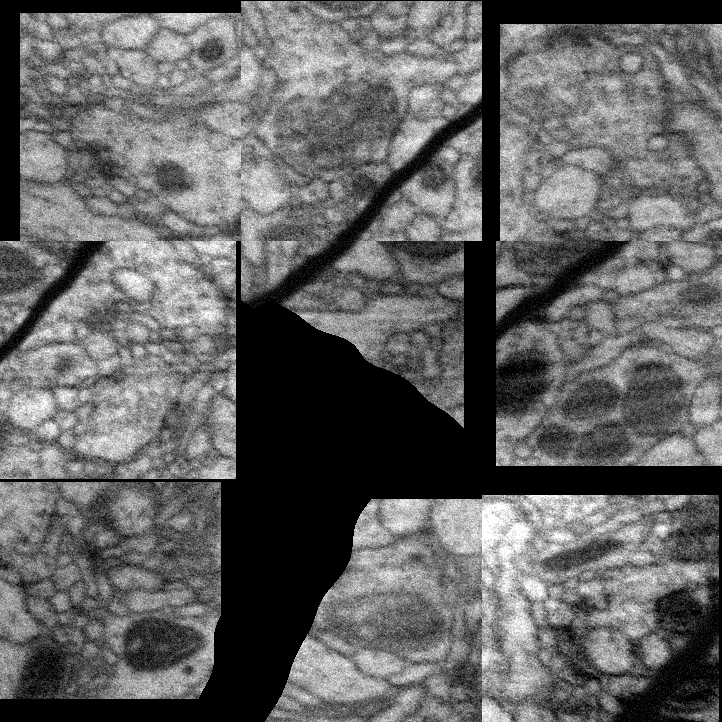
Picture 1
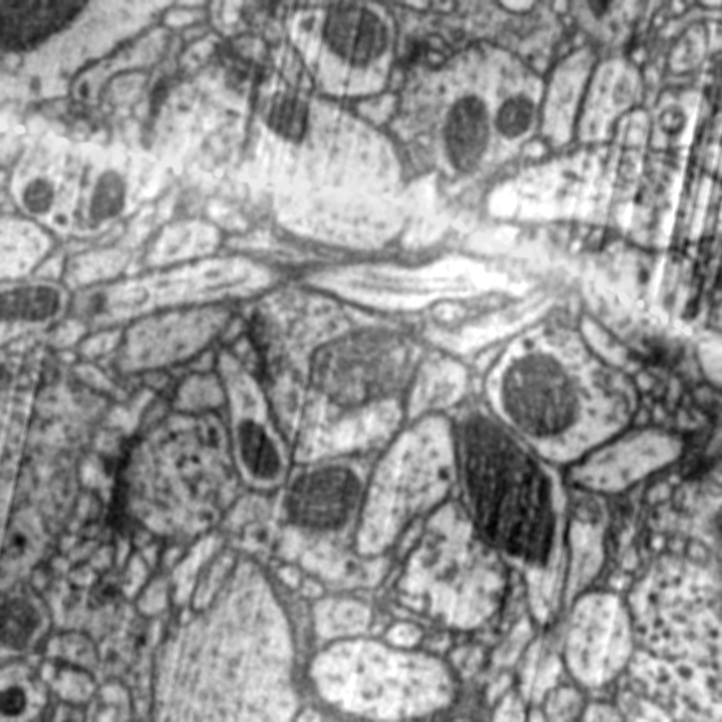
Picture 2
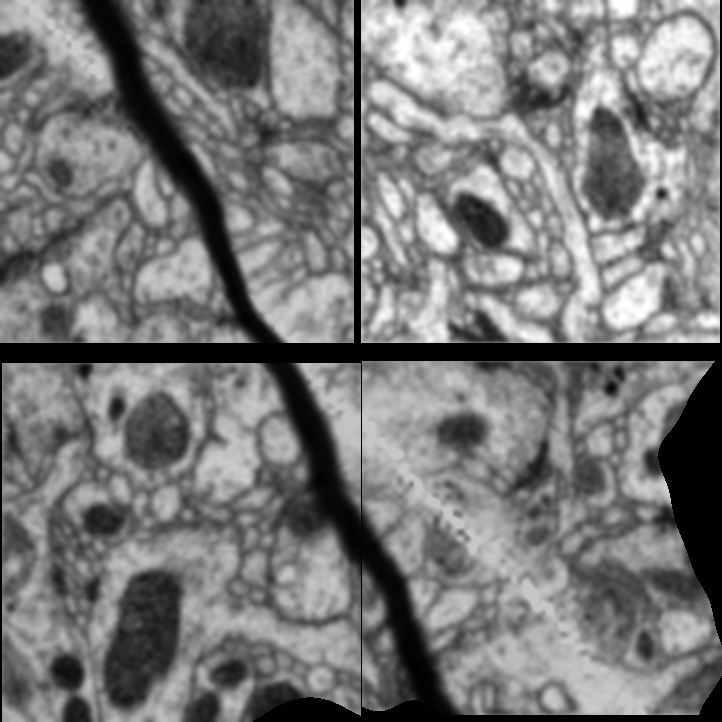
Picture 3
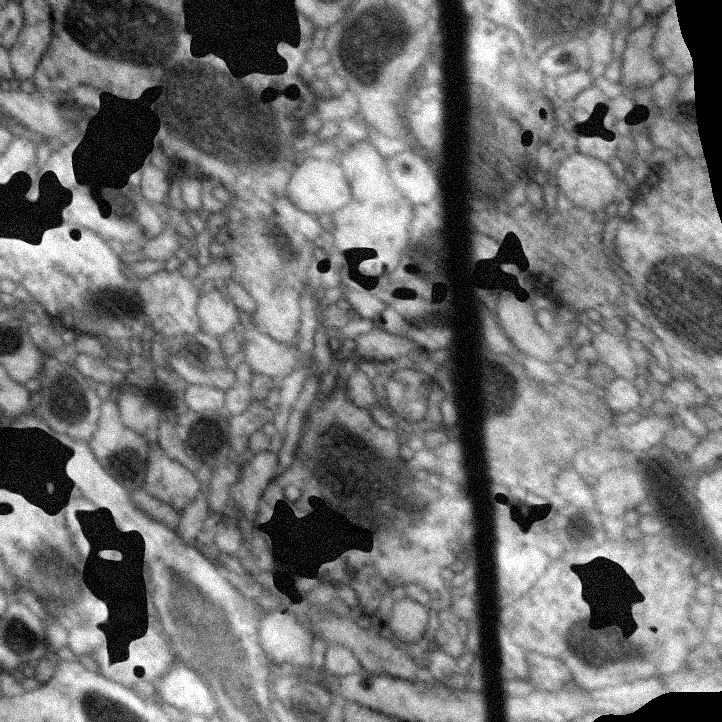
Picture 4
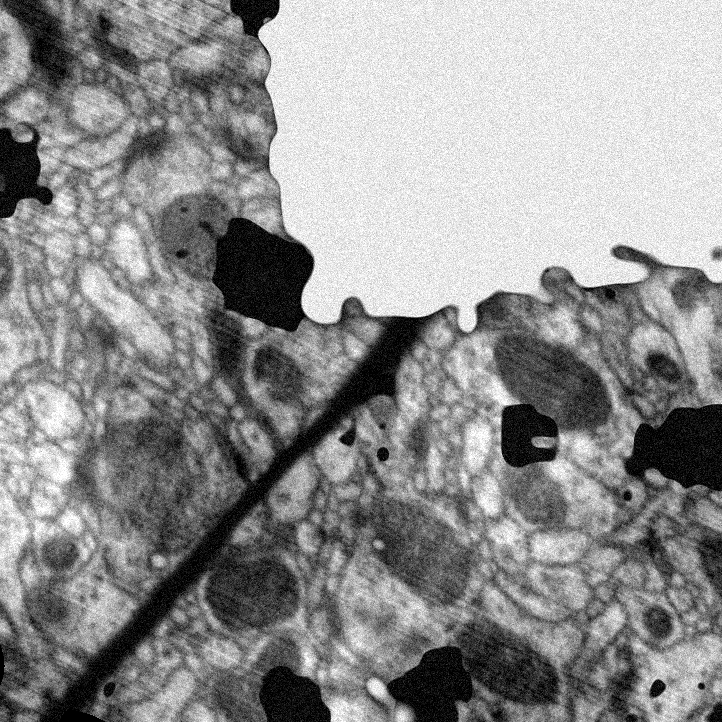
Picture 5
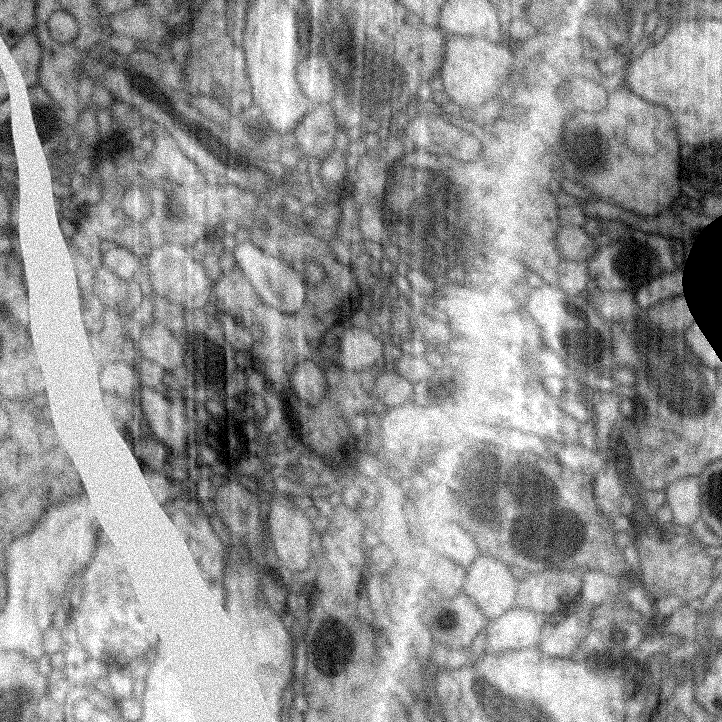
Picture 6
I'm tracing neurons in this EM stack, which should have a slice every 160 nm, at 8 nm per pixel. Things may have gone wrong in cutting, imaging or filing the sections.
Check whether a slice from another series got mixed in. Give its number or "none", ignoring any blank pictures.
2

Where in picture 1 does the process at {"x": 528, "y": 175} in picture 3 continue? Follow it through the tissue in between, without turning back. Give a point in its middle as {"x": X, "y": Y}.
{"x": 426, "y": 12}

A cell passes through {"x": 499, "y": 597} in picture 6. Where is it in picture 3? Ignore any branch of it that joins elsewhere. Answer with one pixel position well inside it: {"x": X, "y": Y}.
{"x": 400, "y": 552}

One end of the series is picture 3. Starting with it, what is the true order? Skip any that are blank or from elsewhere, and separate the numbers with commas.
3, 6, 1, 5, 4

